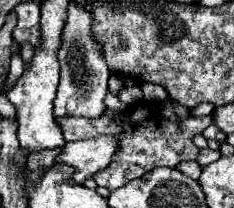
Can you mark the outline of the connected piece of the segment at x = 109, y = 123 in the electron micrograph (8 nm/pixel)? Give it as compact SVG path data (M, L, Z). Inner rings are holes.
M141 101L141 103L125 109L125 113L113 113L113 111L109 111L109 113L105 113L105 117L101 117L99 121L89 121L89 119L81 119L81 117L71 117L71 119L67 117L67 119L57 119L57 123L59 123L61 129L63 129L65 141L89 139L89 137L95 137L95 135L101 135L101 133L105 133L105 135L119 135L119 133L123 133L123 137L121 137L121 153L111 161L111 165L109 165L107 169L103 169L101 173L95 175L97 185L107 187L107 189L113 191L113 189L119 189L121 185L129 183L131 179L137 179L137 177L145 175L147 171L151 171L151 169L155 169L155 167L175 167L175 165L181 163L181 161L197 159L199 149L193 145L191 137L197 135L197 133L201 133L201 131L209 125L209 117L197 117L197 119L195 119L195 117L187 117L187 119L181 121L181 123L173 123L173 121L167 121L167 119L161 115L161 109L155 107L155 103L145 103L145 101Z

